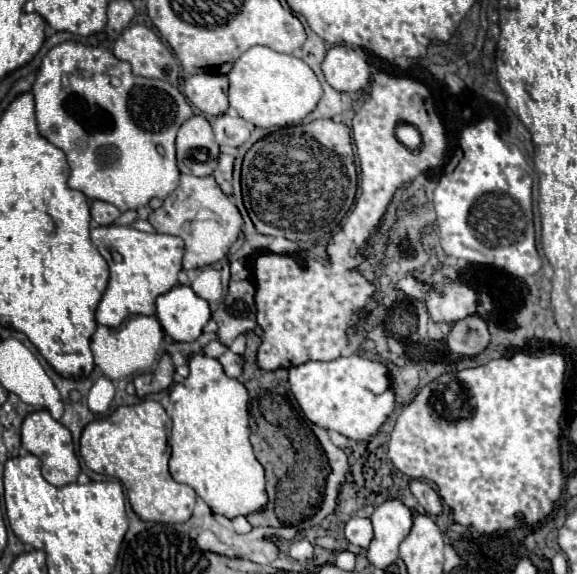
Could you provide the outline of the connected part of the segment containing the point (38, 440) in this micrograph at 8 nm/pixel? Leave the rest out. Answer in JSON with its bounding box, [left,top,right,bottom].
[22,410,80,486]

